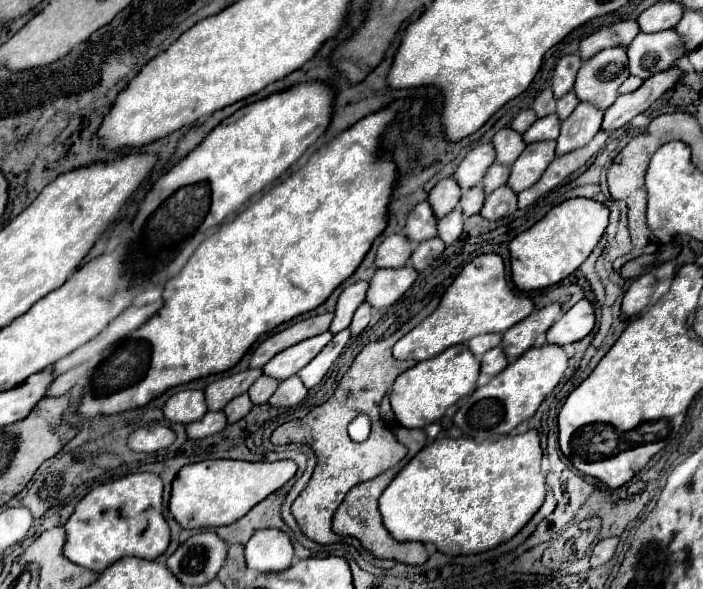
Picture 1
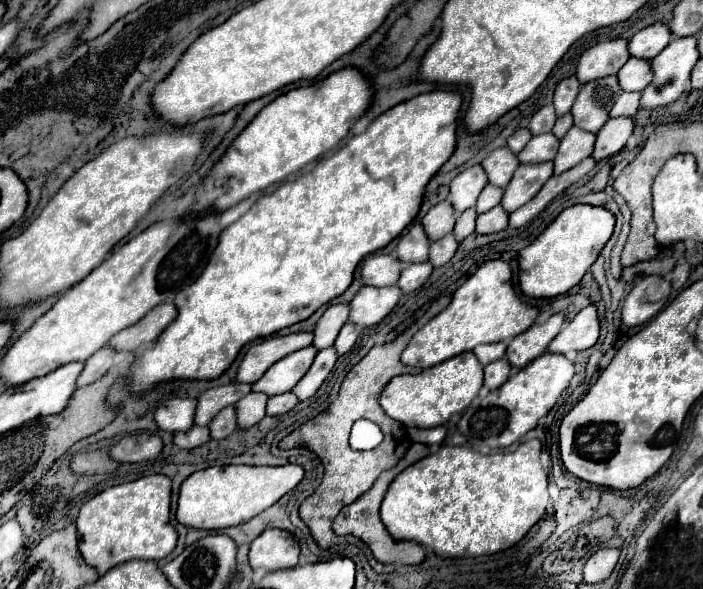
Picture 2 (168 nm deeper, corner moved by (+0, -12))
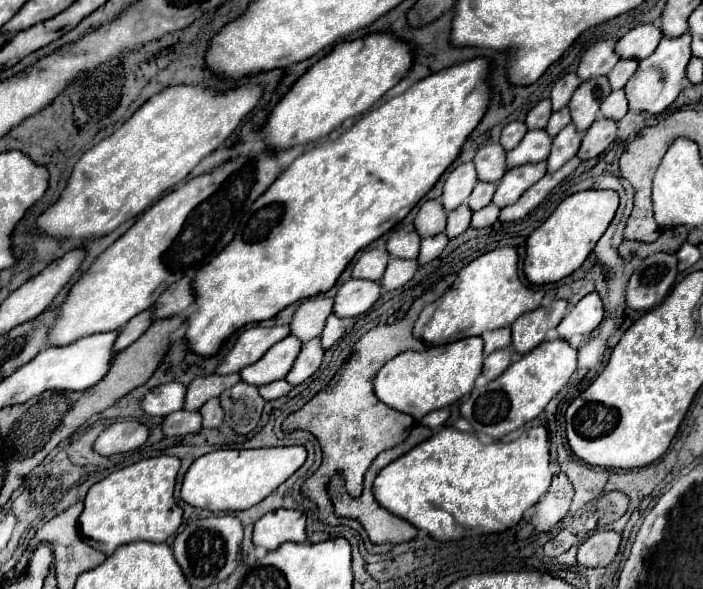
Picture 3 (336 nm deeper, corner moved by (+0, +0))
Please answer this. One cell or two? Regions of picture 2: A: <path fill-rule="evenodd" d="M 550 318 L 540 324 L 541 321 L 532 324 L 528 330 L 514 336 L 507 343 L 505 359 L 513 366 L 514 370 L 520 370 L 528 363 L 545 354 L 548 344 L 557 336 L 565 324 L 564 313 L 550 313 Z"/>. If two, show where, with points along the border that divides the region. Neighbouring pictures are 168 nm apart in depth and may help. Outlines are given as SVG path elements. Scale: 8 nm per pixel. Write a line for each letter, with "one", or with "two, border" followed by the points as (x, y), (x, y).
A: one

